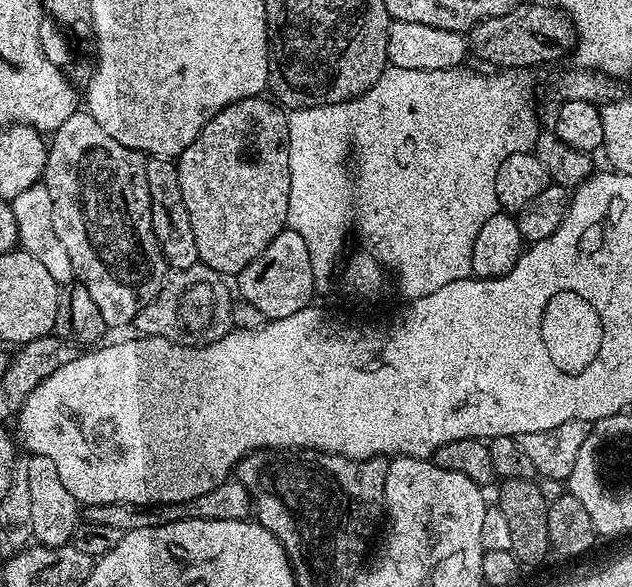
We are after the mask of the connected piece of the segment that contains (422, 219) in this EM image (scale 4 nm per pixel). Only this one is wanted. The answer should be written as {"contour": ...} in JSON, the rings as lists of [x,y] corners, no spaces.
{"contour":[[[467,66],[446,68],[445,70],[405,70],[388,67],[377,78],[371,89],[354,100],[346,100],[340,104],[326,104],[312,108],[297,108],[287,118],[287,149],[289,150],[289,214],[287,227],[292,228],[309,250],[309,262],[313,262],[313,278],[316,289],[323,290],[331,284],[334,274],[335,259],[343,252],[343,243],[347,240],[347,232],[356,228],[359,236],[368,244],[370,251],[377,254],[380,264],[386,266],[395,275],[399,288],[407,300],[425,298],[425,294],[433,294],[433,290],[441,290],[441,286],[449,286],[449,282],[465,280],[471,276],[471,259],[473,258],[473,241],[477,239],[477,230],[485,226],[485,222],[495,212],[500,211],[499,200],[495,196],[495,169],[509,154],[530,152],[535,147],[541,131],[539,120],[535,117],[535,108],[531,105],[531,88],[522,80],[522,75],[511,70],[499,70],[496,76],[486,76],[483,72],[470,72]]]}

